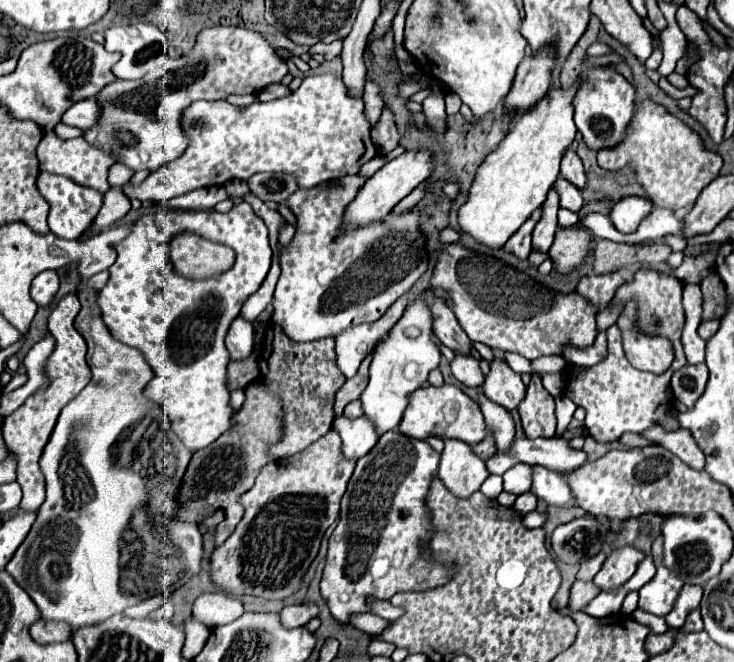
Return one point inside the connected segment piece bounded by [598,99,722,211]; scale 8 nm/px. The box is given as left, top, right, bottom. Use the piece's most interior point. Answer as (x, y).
(669, 159)

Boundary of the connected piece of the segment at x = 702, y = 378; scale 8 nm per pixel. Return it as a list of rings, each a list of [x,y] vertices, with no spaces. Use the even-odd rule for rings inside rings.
[[[704,363],[700,365],[684,365],[672,375],[672,391],[674,397],[686,405],[688,409],[694,407],[698,397],[704,393],[708,381],[708,367]]]

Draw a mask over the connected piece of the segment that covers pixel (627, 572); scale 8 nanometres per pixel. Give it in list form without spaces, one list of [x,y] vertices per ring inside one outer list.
[[[634,547],[616,549],[608,555],[602,569],[594,577],[594,585],[602,591],[620,589],[636,571],[636,565],[642,561],[642,553],[634,551]]]

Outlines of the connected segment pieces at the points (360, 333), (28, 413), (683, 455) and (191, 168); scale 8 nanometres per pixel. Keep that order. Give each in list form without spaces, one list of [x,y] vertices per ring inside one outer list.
[[[400,297],[388,311],[382,315],[382,319],[366,325],[352,327],[338,335],[336,339],[336,363],[346,379],[354,377],[358,371],[362,359],[374,349],[374,345],[384,339],[390,329],[396,325],[396,321],[402,317],[406,307],[406,297]]]
[[[70,293],[60,300],[48,317],[47,327],[56,339],[54,351],[48,359],[48,377],[50,387],[46,391],[38,391],[36,395],[28,397],[14,413],[10,413],[2,424],[4,441],[14,457],[16,457],[16,481],[20,483],[24,497],[18,507],[22,513],[38,511],[44,503],[44,475],[38,467],[38,459],[42,449],[56,425],[60,411],[88,385],[90,369],[86,365],[86,343],[82,335],[76,331],[74,320],[81,309],[81,304],[76,293]]]
[[[652,425],[650,431],[646,431],[646,435],[642,435],[642,437],[650,439],[650,441],[656,441],[658,445],[666,447],[676,457],[680,457],[688,467],[704,469],[704,453],[694,443],[694,437],[690,435],[690,431],[686,431],[684,427],[668,431],[662,425]]]
[[[332,73],[306,77],[302,85],[296,91],[292,91],[288,97],[266,101],[266,103],[258,101],[246,107],[246,111],[238,111],[226,99],[194,101],[190,107],[186,107],[180,119],[182,131],[188,137],[186,151],[176,161],[150,173],[141,185],[133,187],[126,183],[122,189],[130,200],[166,202],[172,197],[178,197],[198,187],[224,185],[230,179],[246,181],[260,171],[280,171],[280,173],[294,175],[300,189],[310,189],[322,181],[340,179],[344,175],[356,175],[360,165],[364,165],[376,155],[376,147],[370,139],[370,127],[362,113],[364,113],[362,99],[350,97],[342,79]]]

